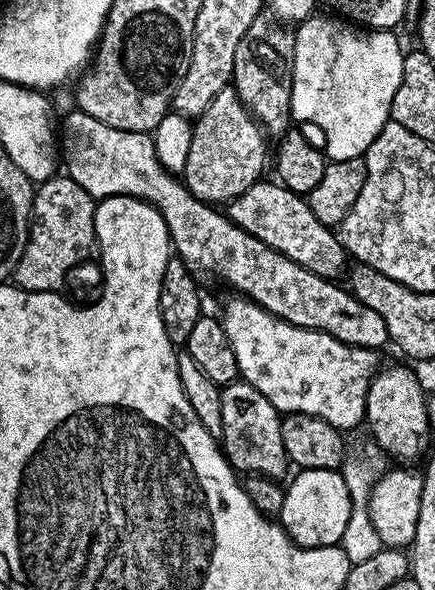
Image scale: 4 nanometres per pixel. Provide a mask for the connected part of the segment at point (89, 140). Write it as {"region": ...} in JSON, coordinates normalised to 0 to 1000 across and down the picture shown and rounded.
{"region":[[[163,185],[145,208],[145,225],[140,219],[140,269],[147,278],[154,275],[149,295],[177,307],[177,314],[186,314],[186,320],[195,320],[195,327],[205,327],[211,337],[225,341],[262,331],[301,331],[361,353],[379,375],[386,395],[393,397],[400,431],[418,439],[441,466],[497,466],[499,471],[515,473],[526,485],[543,486],[552,502],[582,508],[623,534],[685,554],[745,561],[807,588],[880,592],[880,586],[892,586],[885,542],[857,524],[848,524],[848,517],[830,517],[830,510],[821,510],[821,503],[807,498],[795,485],[777,486],[777,478],[740,473],[729,463],[683,449],[683,442],[664,442],[664,436],[618,422],[609,408],[591,408],[591,402],[563,395],[563,388],[524,371],[510,356],[451,337],[405,298],[402,305],[384,292],[391,288],[375,271],[361,268],[356,237],[340,224],[260,219],[260,212],[223,205],[223,198],[205,198],[191,188]]]}

